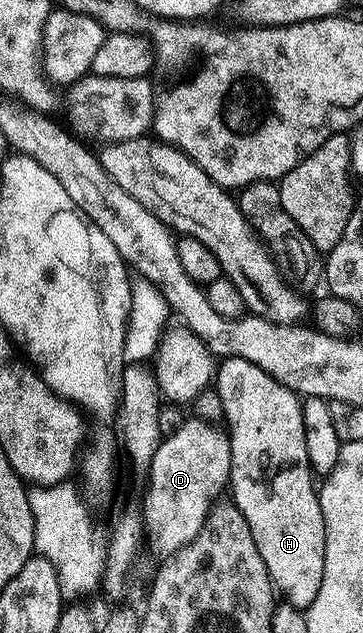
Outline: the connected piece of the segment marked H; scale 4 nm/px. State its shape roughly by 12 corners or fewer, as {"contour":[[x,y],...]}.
{"contour":[[225,358],[230,497],[306,611],[325,524],[300,395]]}

